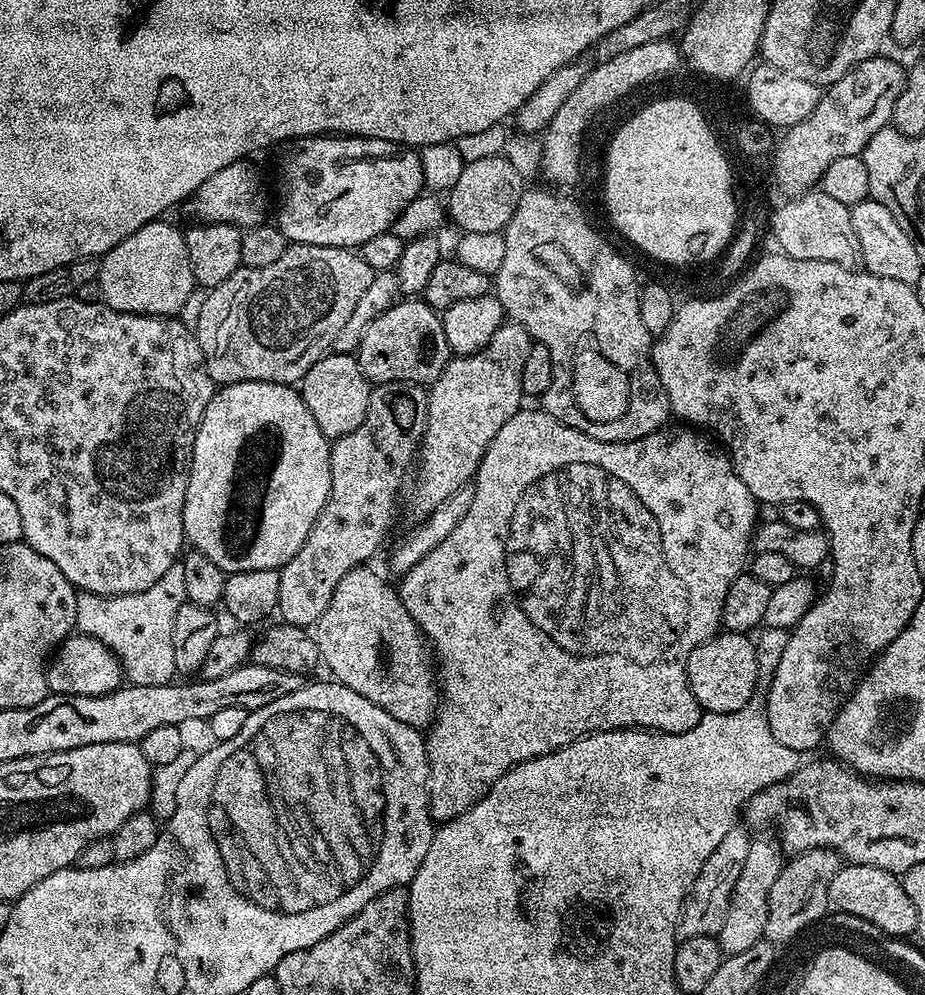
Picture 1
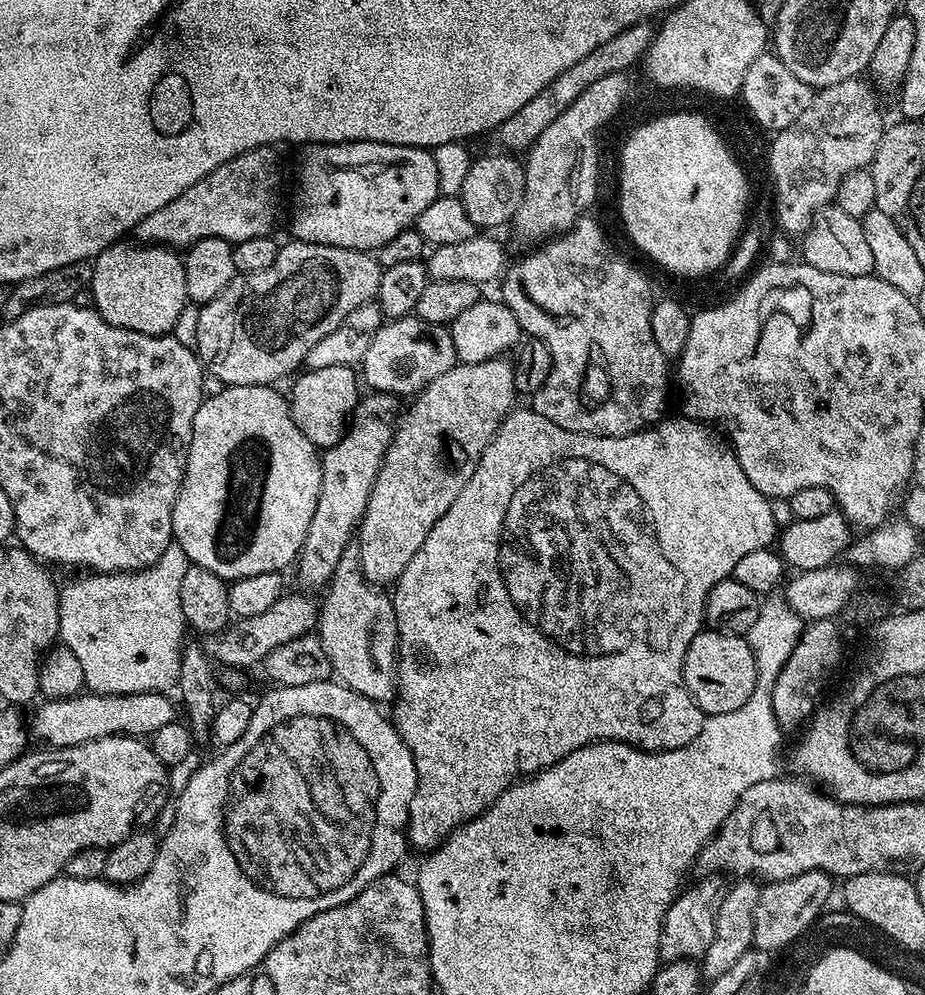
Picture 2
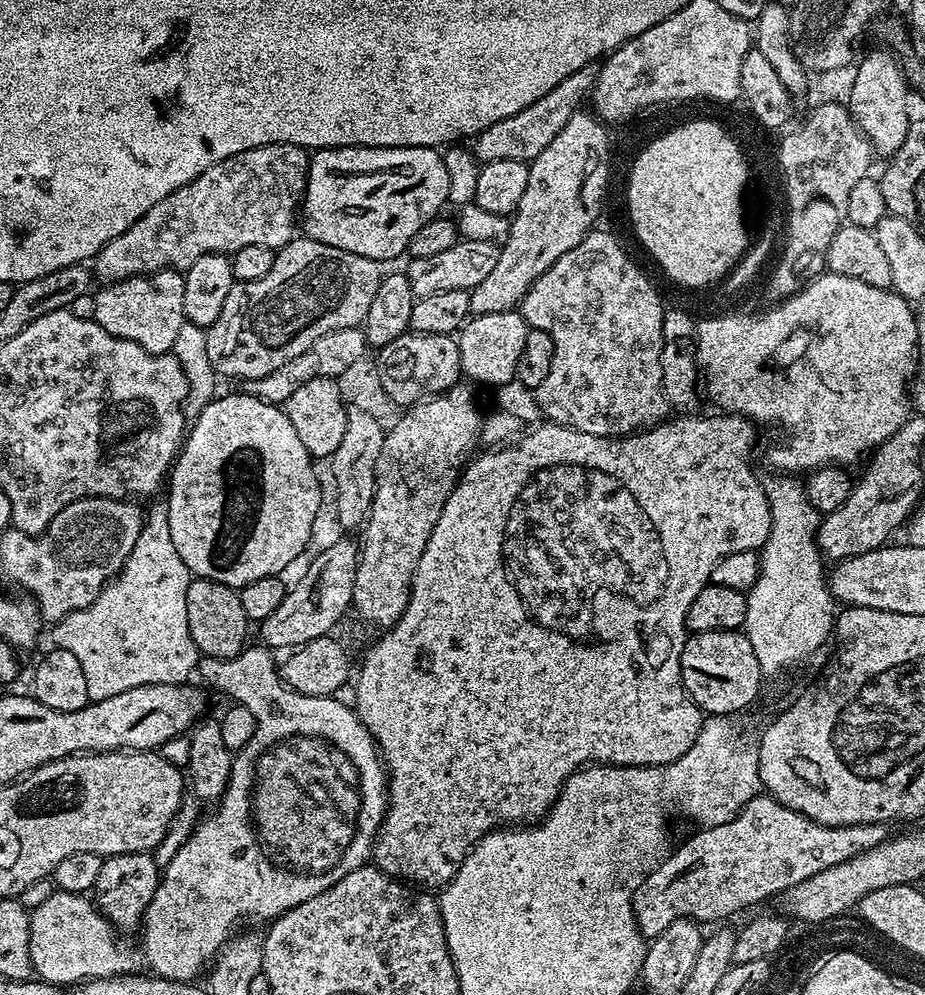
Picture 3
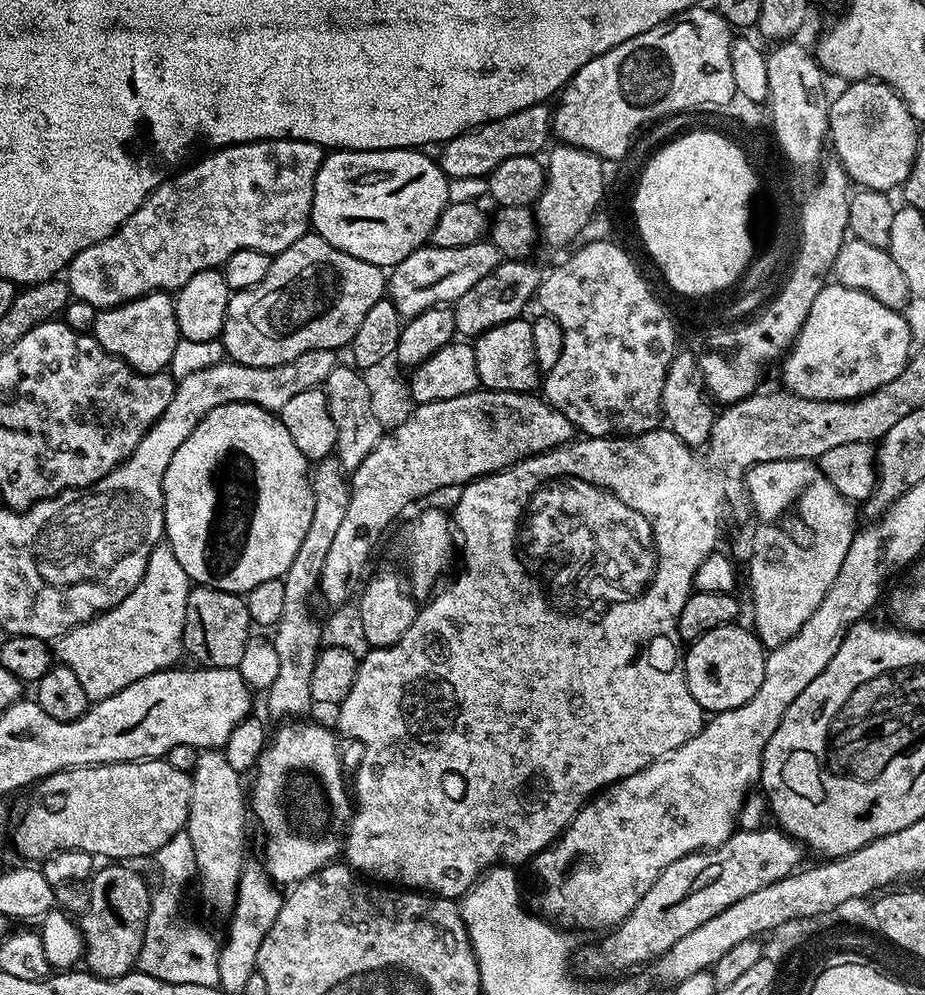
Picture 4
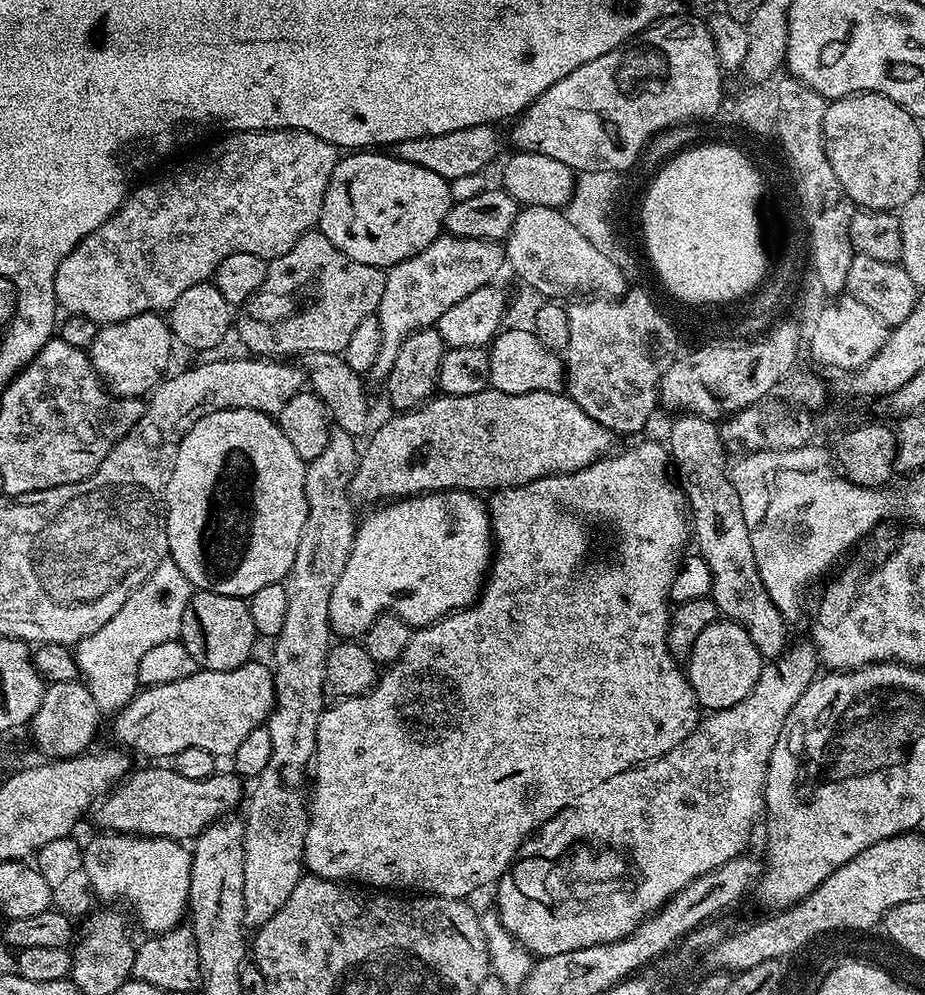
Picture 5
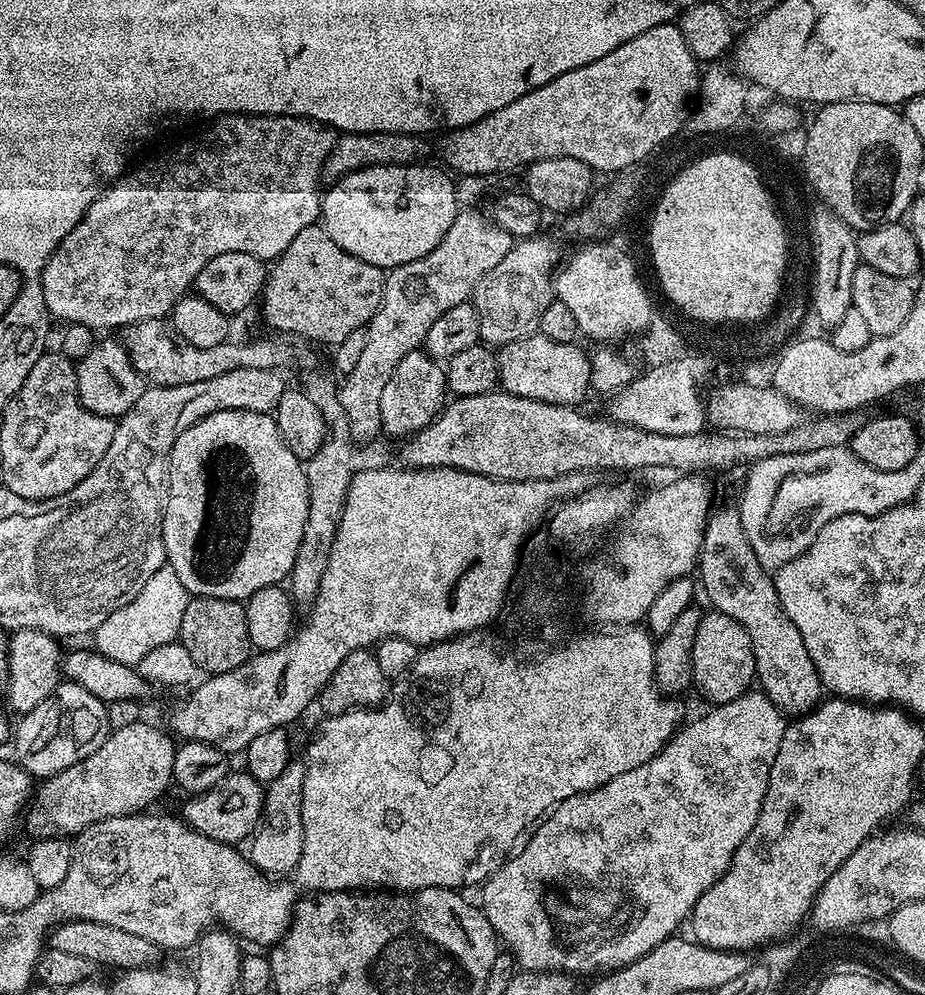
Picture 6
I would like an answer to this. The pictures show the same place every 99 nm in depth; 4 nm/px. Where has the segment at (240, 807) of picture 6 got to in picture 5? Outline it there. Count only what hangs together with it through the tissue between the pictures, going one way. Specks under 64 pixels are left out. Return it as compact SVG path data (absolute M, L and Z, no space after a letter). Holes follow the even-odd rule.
M171 766L144 768L141 772L135 772L133 771L127 778L121 780L107 796L99 801L95 812L97 811L97 822L104 827L101 829L125 836L157 836L158 838L188 842L199 836L203 828L210 826L215 820L222 820L225 816L235 813L237 811L235 808L241 807L246 796L246 788L240 785L243 784L241 777L231 771L228 771L229 773L221 771L205 780L182 778L182 774L178 774Z

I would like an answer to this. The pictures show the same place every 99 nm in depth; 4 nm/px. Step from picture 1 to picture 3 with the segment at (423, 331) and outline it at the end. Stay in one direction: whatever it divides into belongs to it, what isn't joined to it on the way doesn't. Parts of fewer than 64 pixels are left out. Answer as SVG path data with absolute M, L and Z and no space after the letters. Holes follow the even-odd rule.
M409 330L403 336L394 338L394 342L390 342L385 348L379 349L378 363L381 384L386 394L401 406L418 404L429 396L449 392L462 380L458 346L451 335Z

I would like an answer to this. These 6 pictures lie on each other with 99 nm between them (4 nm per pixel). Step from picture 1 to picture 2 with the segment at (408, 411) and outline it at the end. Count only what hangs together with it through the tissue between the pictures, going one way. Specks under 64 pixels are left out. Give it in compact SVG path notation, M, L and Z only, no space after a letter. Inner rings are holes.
M376 394L368 395L357 403L344 437L334 446L323 449L320 458L322 482L318 502L314 506L314 518L310 518L310 530L298 557L300 569L297 570L296 576L304 587L301 589L323 589L331 580L338 566L338 558L342 558L342 550L357 535L380 463L384 460L388 443L392 441L393 425L388 425L382 417L376 416L380 412L381 397Z

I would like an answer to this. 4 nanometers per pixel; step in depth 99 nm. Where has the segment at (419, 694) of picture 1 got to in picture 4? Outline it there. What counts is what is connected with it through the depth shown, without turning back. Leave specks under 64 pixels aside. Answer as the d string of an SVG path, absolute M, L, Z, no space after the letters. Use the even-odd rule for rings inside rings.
M338 364L330 372L325 380L324 389L336 430L335 457L346 472L354 471L384 433L384 427L372 402L372 391L367 386L363 373L348 364Z

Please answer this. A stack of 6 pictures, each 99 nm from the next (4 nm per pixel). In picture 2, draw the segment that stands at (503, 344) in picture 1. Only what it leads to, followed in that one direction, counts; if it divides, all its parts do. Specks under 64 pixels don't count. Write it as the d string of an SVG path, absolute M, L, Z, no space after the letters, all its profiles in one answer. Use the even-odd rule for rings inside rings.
M508 358L473 364L457 362L446 374L438 374L409 403L413 404L408 413L400 425L395 425L364 518L358 525L360 561L368 583L395 585L402 570L410 566L410 558L422 550L434 522L450 510L454 498L462 494L462 486L470 482L484 447L496 437L500 423L517 403L512 366Z

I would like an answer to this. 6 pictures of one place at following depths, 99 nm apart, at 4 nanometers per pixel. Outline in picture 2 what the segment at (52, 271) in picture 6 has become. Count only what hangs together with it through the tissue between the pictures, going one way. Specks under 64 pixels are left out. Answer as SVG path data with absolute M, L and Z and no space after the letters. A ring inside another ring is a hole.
M265 146L230 158L194 186L182 190L174 202L166 202L162 210L144 216L134 229L135 239L187 250L202 238L222 238L237 244L246 242L246 238L272 236L280 212L280 160L276 152L275 147Z

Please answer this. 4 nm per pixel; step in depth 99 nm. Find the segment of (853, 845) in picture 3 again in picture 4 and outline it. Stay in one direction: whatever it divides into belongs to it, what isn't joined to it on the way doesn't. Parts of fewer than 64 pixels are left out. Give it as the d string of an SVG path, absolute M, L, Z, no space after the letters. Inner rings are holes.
M768 827L737 830L716 848L691 852L686 858L678 858L678 862L666 866L658 882L642 894L642 902L638 902L632 913L605 935L608 937L604 940L604 948L586 948L581 954L579 951L579 975L624 974L635 964L647 965L670 950L678 938L690 934L690 930L702 926L702 922L714 918L714 914L722 914L726 906L734 906L734 902L746 898L746 894L754 894L754 890L762 890L762 886L770 886L770 882L791 876L802 864L801 845L779 827Z

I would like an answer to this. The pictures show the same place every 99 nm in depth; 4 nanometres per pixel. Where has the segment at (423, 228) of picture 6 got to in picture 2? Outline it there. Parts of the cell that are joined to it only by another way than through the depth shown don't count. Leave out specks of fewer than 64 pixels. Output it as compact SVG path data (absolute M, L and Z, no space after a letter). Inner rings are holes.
M350 140L347 144L310 144L303 149L296 197L292 200L292 236L308 244L325 244L375 253L390 238L398 238L415 225L417 218L442 194L433 153L405 144L379 144L373 140Z

